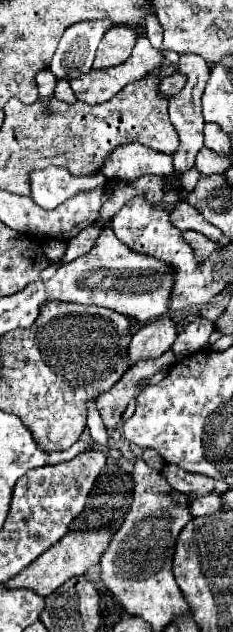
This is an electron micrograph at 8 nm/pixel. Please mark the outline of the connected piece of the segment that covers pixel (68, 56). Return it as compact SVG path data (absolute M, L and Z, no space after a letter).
M111 19L81 21L67 27L49 65L57 79L71 79L83 75L85 71L91 71L97 45L103 39L105 31L111 27Z

